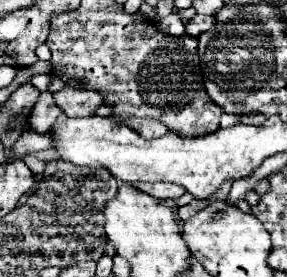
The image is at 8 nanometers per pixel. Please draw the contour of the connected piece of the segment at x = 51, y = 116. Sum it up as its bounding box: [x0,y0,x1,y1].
[29,90,61,132]

